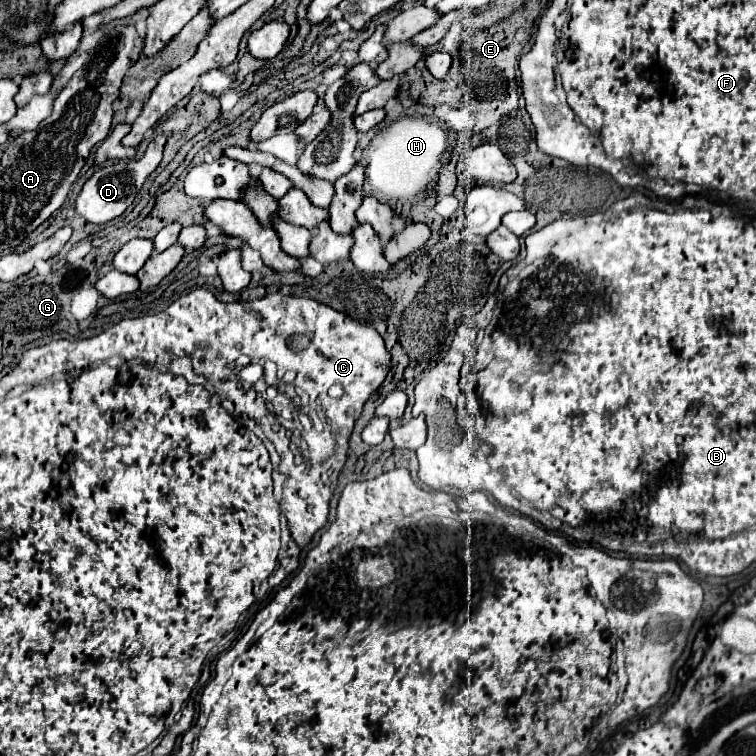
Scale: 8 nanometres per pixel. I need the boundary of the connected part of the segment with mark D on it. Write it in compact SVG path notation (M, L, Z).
M158 135L156 139L150 141L146 153L142 155L142 159L128 159L128 161L118 161L112 165L104 165L100 167L82 187L78 199L76 199L76 215L84 217L88 223L108 223L114 217L120 217L136 199L142 183L146 181L146 177L158 167L160 159L162 159L162 149L166 143L166 135Z

